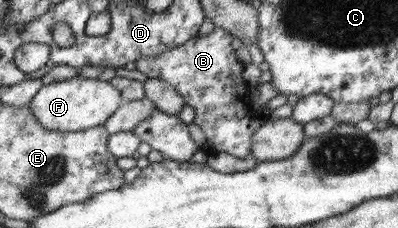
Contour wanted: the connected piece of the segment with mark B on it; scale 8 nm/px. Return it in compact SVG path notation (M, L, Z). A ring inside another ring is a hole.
M222 28L210 34L193 38L151 58L140 58L136 69L149 78L155 77L168 82L184 98L185 105L195 111L193 124L205 133L206 144L211 152L225 152L235 158L251 155L253 134L263 125L263 120L249 112L249 86L243 80L243 64L232 48L232 36Z

